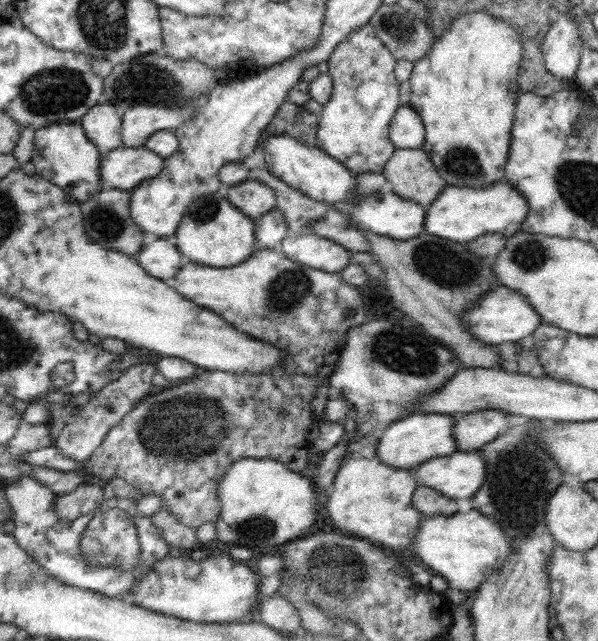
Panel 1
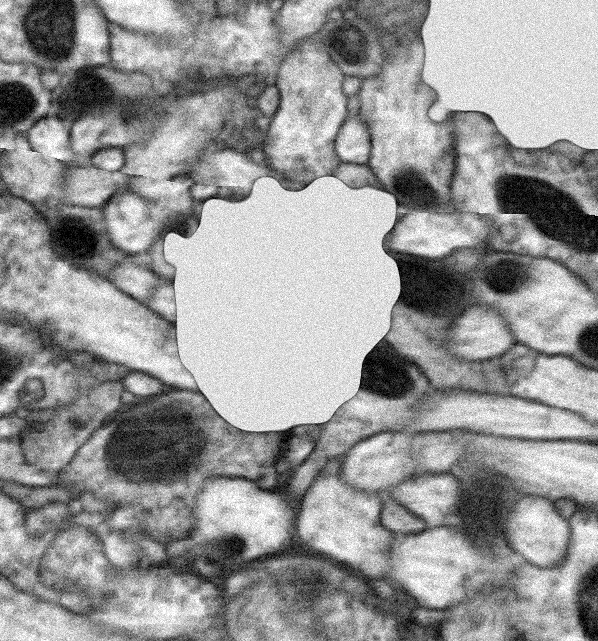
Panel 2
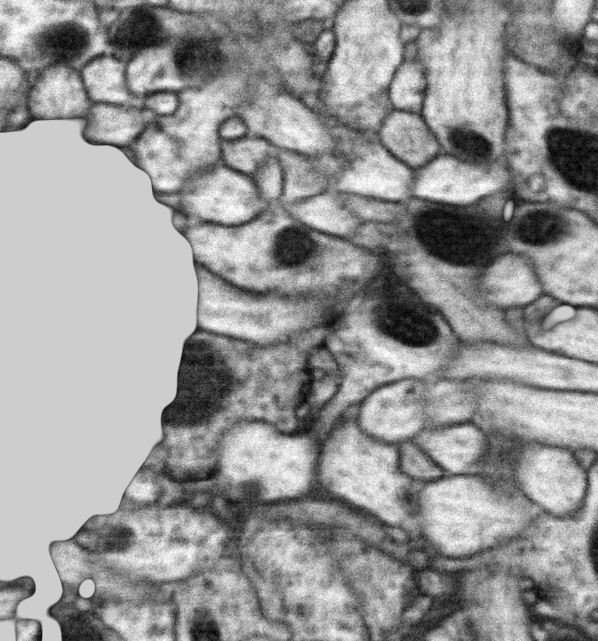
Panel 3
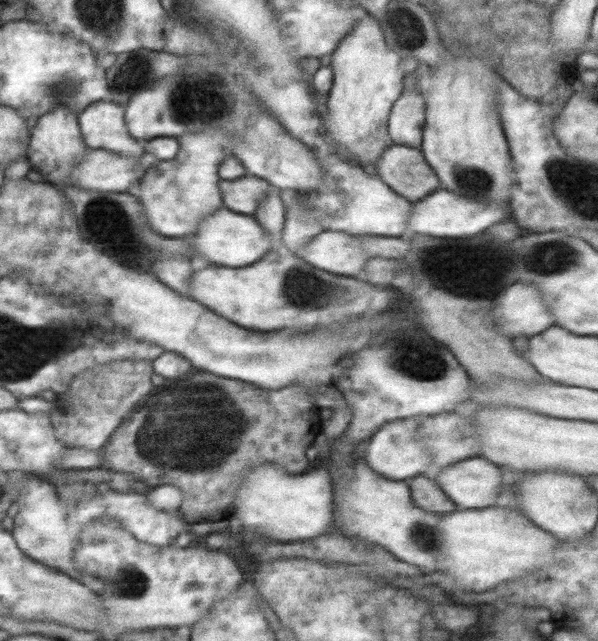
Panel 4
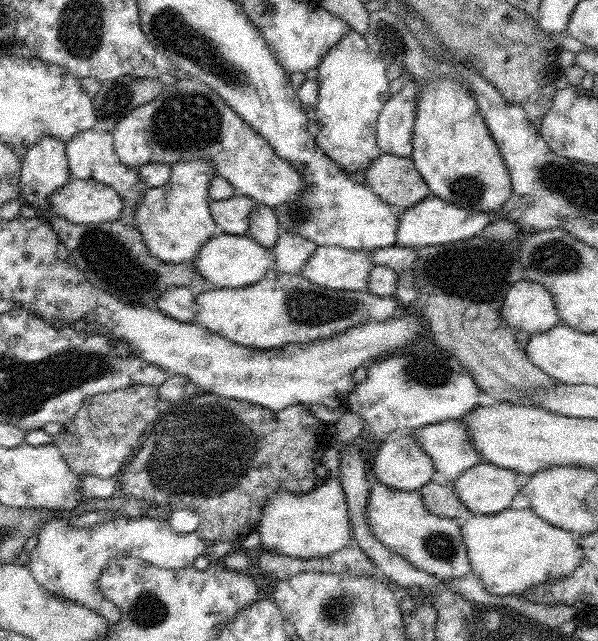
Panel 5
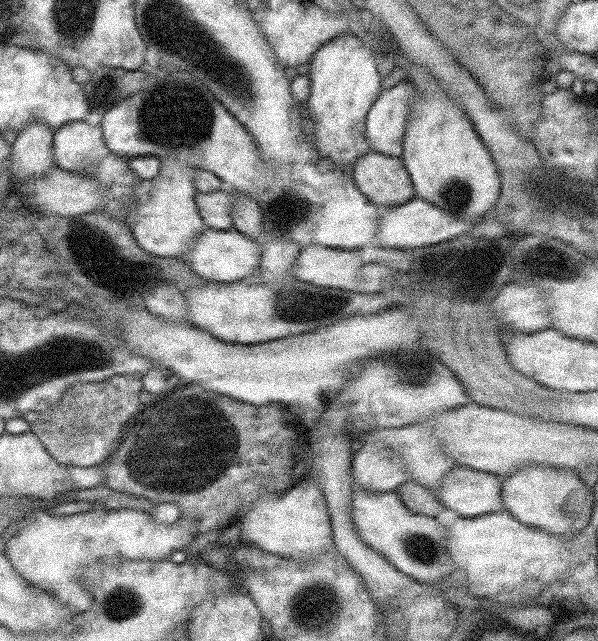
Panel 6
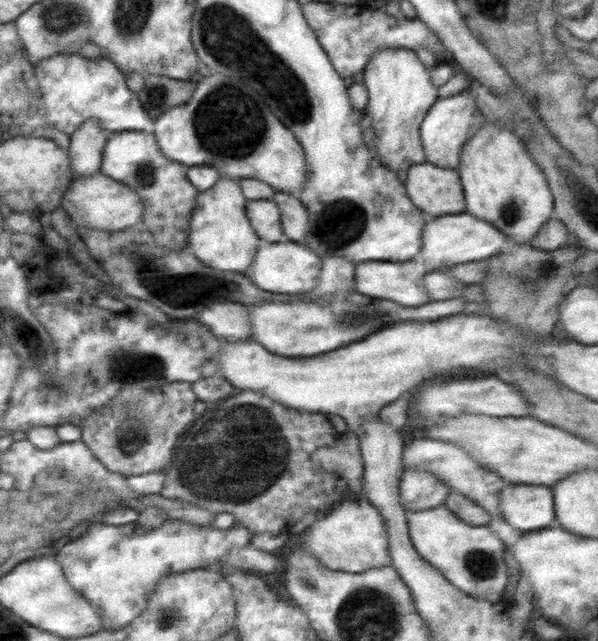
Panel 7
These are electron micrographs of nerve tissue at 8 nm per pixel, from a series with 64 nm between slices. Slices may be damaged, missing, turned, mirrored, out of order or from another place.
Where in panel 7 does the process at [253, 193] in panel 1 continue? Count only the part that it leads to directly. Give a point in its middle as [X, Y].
[265, 218]

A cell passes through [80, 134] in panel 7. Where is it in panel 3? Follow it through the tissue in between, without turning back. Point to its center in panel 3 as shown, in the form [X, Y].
[59, 102]

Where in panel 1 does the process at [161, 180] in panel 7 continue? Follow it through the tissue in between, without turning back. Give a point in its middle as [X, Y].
[103, 124]

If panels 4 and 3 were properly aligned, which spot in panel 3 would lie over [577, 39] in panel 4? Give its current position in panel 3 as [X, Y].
[581, 10]

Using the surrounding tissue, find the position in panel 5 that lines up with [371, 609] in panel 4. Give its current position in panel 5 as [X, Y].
[392, 620]

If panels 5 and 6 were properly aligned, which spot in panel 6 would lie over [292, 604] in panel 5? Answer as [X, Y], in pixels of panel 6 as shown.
[268, 600]

